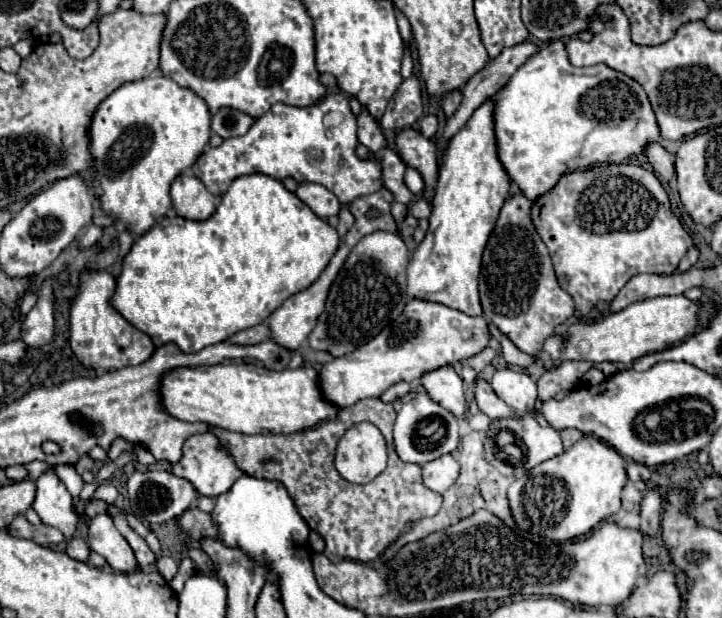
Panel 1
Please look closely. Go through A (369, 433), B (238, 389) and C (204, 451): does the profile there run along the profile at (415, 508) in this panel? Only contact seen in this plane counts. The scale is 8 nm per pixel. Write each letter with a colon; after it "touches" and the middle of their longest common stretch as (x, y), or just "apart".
A: touches (341, 439)
B: touches (275, 433)
C: touches (226, 451)

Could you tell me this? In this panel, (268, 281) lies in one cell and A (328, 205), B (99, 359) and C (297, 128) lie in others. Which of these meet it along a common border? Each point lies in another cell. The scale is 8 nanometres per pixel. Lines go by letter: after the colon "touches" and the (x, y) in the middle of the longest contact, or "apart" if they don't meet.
A: touches (309, 207)
B: touches (127, 319)
C: touches (248, 174)

